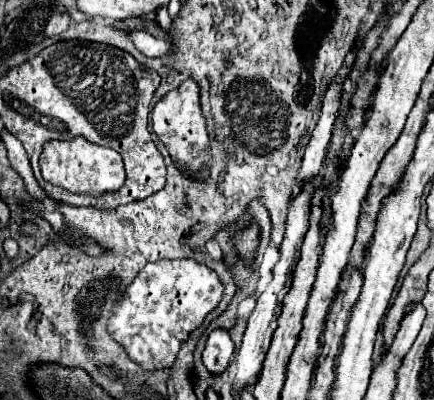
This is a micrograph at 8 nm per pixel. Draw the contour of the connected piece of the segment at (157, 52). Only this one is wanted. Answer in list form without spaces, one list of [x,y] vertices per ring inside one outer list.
[[[132,30],[128,36],[134,42],[136,50],[140,50],[148,58],[170,56],[170,40],[166,34],[156,36],[150,30]]]

